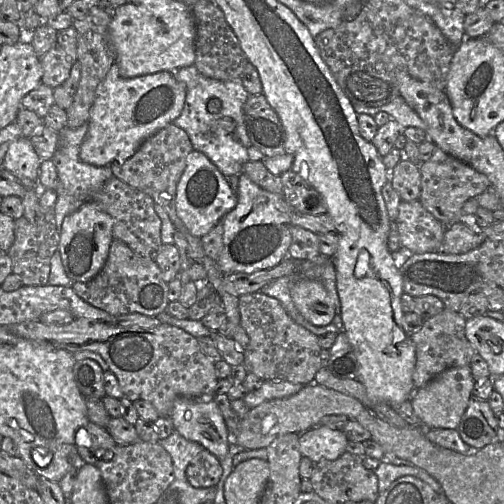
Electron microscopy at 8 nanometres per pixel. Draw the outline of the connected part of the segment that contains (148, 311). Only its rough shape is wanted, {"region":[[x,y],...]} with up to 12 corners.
{"region":[[113,239],[100,272],[71,282],[112,316],[156,317],[168,285],[156,262]]}

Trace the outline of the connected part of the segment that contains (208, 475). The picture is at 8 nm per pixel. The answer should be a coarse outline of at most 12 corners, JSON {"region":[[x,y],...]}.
{"region":[[203,448],[187,466],[193,487],[217,485],[219,459]]}

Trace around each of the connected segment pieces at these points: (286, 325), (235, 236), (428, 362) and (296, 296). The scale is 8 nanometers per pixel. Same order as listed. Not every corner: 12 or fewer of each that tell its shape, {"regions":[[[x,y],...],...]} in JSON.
{"regions":[[[240,296],[243,362],[264,381],[314,382],[319,337],[277,299]],[[238,176],[223,217],[224,274],[288,257],[284,196]],[[445,308],[411,334],[414,390],[477,352],[466,321]],[[298,278],[290,295],[311,324],[326,326],[335,307],[320,281]]]}

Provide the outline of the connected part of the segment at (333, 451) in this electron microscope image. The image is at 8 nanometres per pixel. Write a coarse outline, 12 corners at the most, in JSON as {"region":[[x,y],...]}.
{"region":[[315,426],[299,436],[302,456],[335,460],[349,440],[342,430]]}

